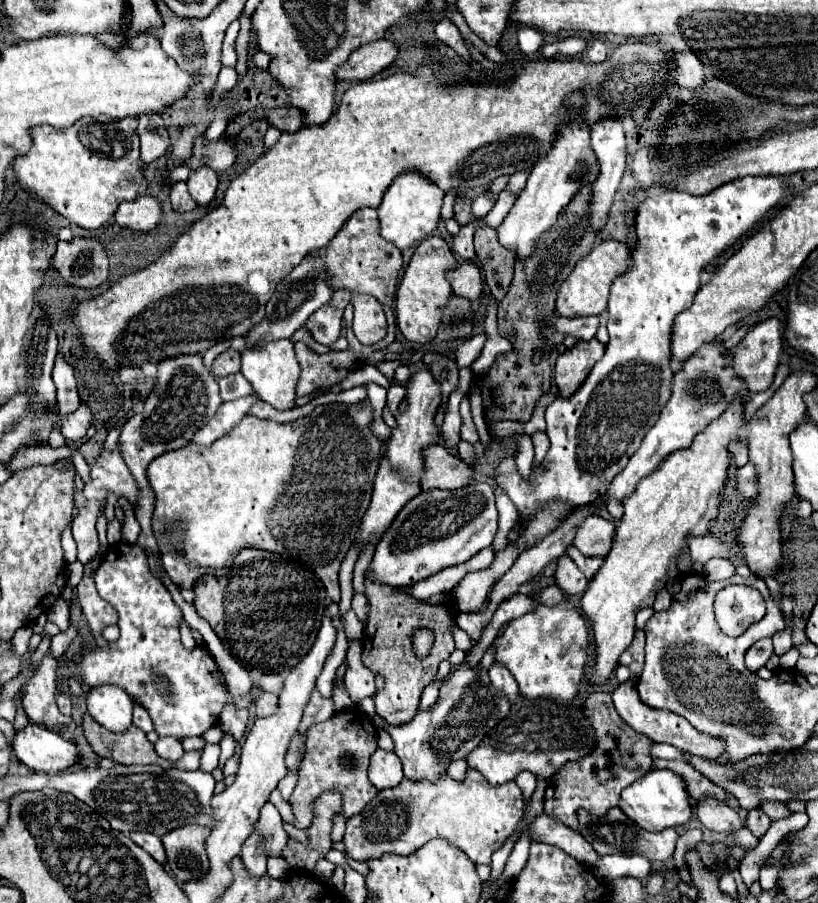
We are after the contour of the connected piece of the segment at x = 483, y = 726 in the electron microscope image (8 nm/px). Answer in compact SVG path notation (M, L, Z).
M465 662L451 674L439 688L439 700L425 712L417 712L415 720L403 726L388 724L383 718L375 714L372 721L378 729L384 729L391 734L395 742L395 754L403 762L405 778L421 780L429 778L435 780L439 774L445 774L449 762L467 758L473 748L481 744L485 734L497 726L511 710L509 698L495 690L489 672L477 664L469 668Z

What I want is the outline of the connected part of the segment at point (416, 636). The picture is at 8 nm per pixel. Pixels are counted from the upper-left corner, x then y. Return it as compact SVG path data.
M417 628L417 632L413 632L413 650L415 654L421 658L425 658L429 654L429 650L433 648L433 630L429 628Z

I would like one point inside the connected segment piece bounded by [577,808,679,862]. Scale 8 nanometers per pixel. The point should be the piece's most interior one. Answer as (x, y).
(614, 833)

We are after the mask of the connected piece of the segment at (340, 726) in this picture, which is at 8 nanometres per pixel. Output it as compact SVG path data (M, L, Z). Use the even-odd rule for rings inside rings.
M339 710L329 720L313 724L307 732L307 754L299 768L299 782L289 798L295 812L295 826L305 830L311 824L311 802L325 790L339 790L343 794L343 812L337 816L333 826L333 842L343 840L345 822L359 814L365 804L379 792L367 778L367 766L371 754L377 750L377 728L369 722L371 718L357 710Z

